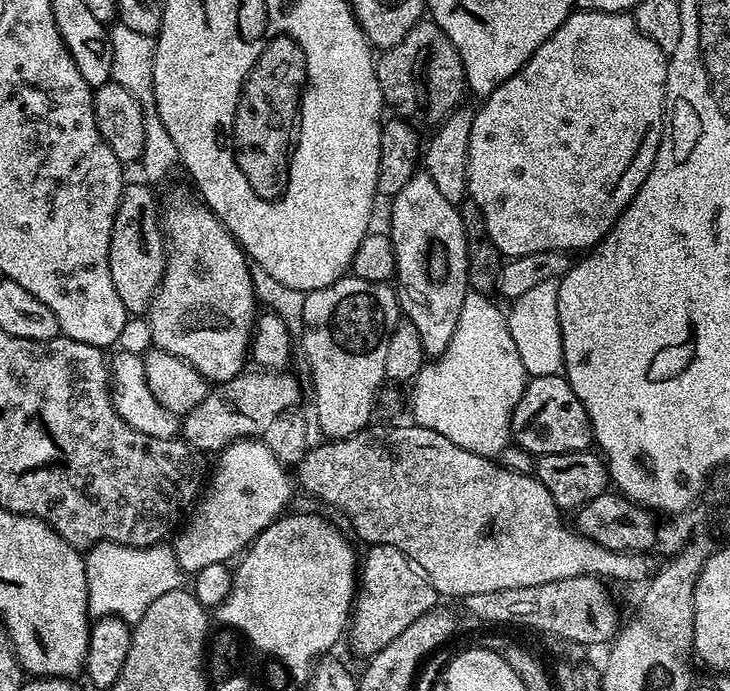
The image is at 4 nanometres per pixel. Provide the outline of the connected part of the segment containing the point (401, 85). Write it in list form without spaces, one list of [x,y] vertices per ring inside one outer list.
[[[421,19],[398,42],[398,46],[385,48],[376,60],[376,77],[378,86],[384,95],[385,105],[393,108],[397,117],[403,118],[413,125],[439,125],[448,119],[457,108],[461,107],[466,92],[464,67],[460,61],[458,50],[446,38],[446,34],[431,19]]]

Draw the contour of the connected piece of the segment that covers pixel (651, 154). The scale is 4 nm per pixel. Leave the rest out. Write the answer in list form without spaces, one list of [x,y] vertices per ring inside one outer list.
[[[573,10],[554,30],[554,34],[542,47],[526,61],[520,71],[515,72],[502,86],[487,93],[484,105],[475,109],[470,130],[470,150],[468,151],[468,194],[476,203],[486,222],[488,237],[492,240],[501,257],[525,256],[535,252],[575,253],[575,248],[591,250],[604,239],[604,235],[614,226],[614,222],[624,212],[625,206],[646,182],[656,161],[660,139],[664,137],[666,119],[666,82],[668,81],[669,57],[642,30],[638,30],[635,19],[623,12],[593,12]]]

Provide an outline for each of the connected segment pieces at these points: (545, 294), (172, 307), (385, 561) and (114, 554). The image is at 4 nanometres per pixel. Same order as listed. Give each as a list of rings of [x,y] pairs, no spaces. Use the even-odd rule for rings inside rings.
[[[551,280],[533,286],[528,293],[522,294],[522,298],[511,301],[506,312],[510,335],[529,377],[558,376],[564,370],[562,330],[558,322],[559,285],[559,280]]]
[[[176,192],[170,193],[165,200],[163,197],[162,227],[168,257],[160,288],[146,313],[152,343],[190,362],[190,366],[194,366],[194,370],[198,370],[198,374],[202,374],[213,385],[224,384],[245,371],[250,360],[252,334],[258,315],[250,262],[239,242],[229,234],[228,227],[199,199],[191,200]]]
[[[373,544],[367,549],[368,553],[362,556],[362,569],[359,575],[359,590],[354,602],[354,609],[350,614],[350,636],[352,632],[352,648],[361,658],[367,658],[378,654],[382,646],[390,646],[410,622],[422,618],[429,610],[437,607],[438,594],[432,583],[408,561],[402,550],[394,550],[394,546],[385,544]]]
[[[102,542],[87,549],[84,556],[88,615],[92,618],[116,616],[134,626],[146,614],[154,598],[162,598],[170,590],[181,587],[182,573],[175,551],[163,543],[149,548],[131,548],[114,542]]]

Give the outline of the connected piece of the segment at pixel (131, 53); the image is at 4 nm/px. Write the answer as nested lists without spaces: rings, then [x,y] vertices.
[[[119,22],[113,23],[110,28],[112,37],[112,79],[111,83],[122,86],[122,90],[130,90],[142,106],[142,118],[146,126],[146,146],[142,150],[138,161],[138,168],[144,171],[143,179],[149,185],[156,186],[159,180],[164,180],[180,164],[180,155],[170,142],[170,134],[166,134],[166,126],[162,126],[162,118],[158,118],[158,106],[154,98],[154,54],[156,41],[146,34],[137,34],[130,30],[130,26]]]

